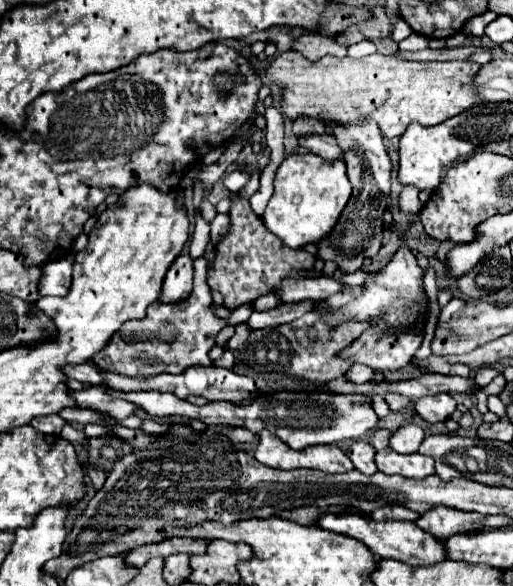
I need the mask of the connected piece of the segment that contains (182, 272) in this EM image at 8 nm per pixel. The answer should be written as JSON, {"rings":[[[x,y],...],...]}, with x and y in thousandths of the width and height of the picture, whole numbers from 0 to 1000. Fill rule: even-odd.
{"rings":[[[351,433],[343,440],[324,468],[312,515],[347,515],[351,509],[363,509],[374,498],[378,481],[378,454],[374,440],[366,433]]]}

